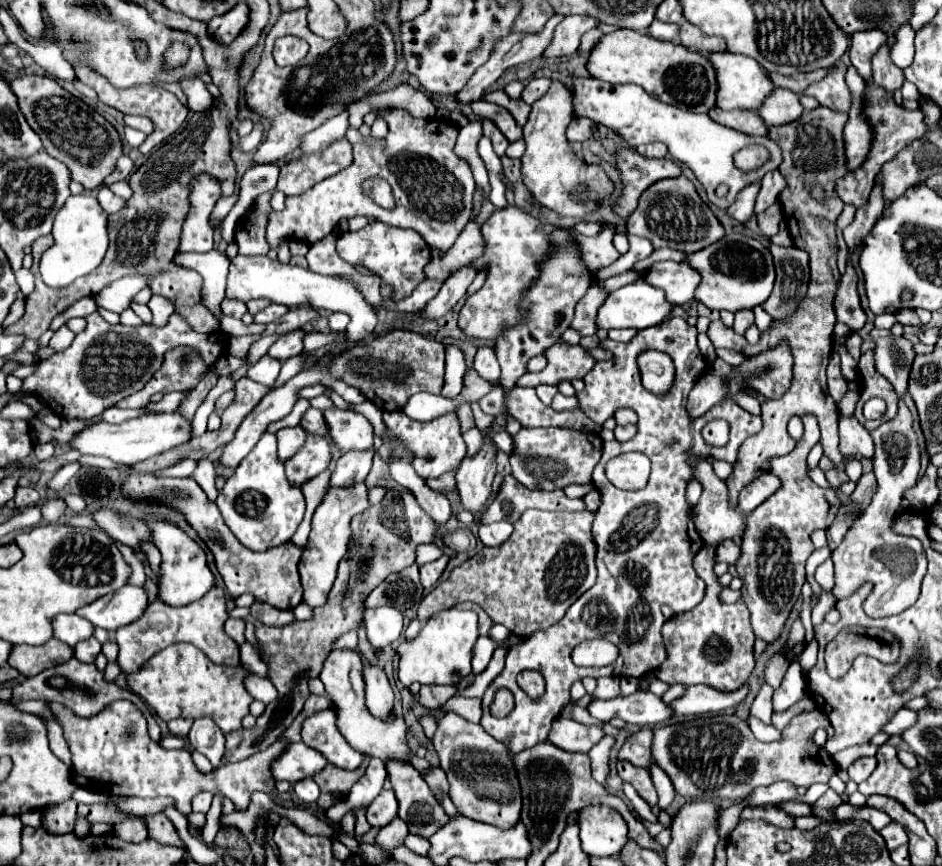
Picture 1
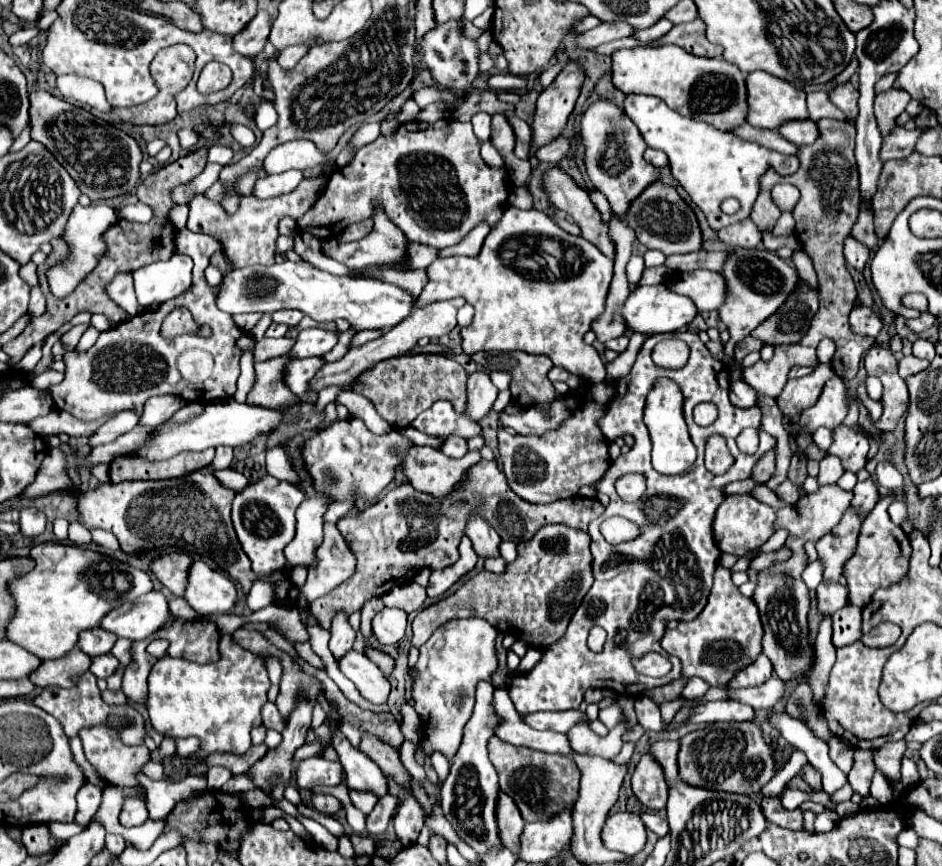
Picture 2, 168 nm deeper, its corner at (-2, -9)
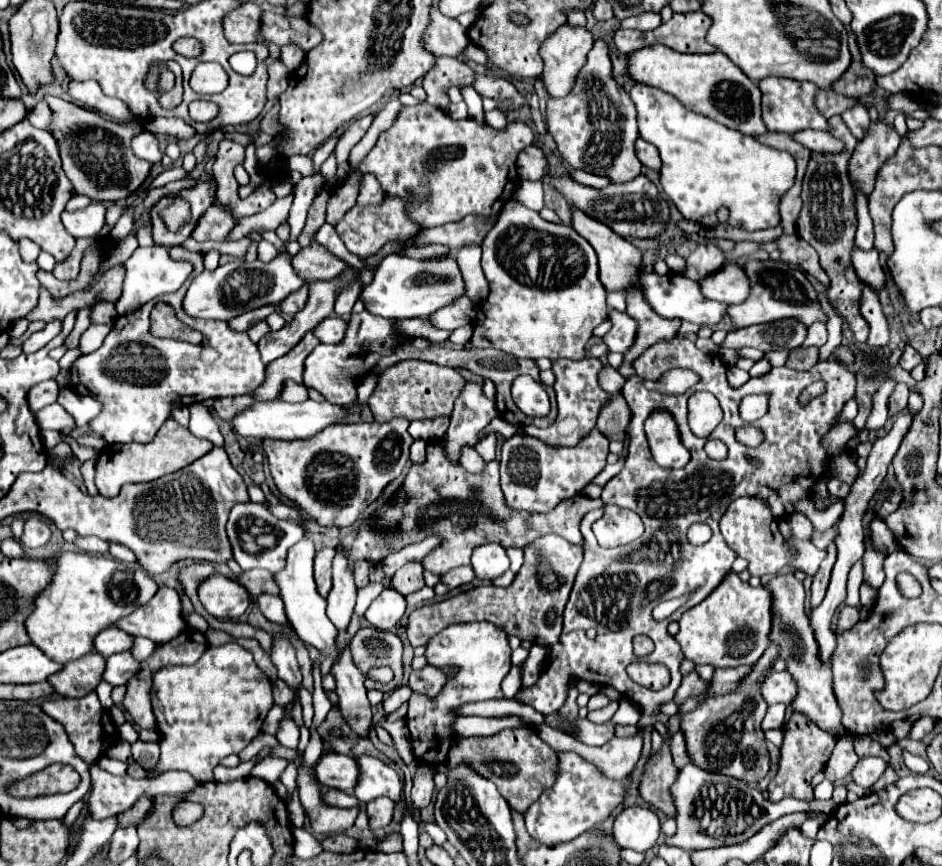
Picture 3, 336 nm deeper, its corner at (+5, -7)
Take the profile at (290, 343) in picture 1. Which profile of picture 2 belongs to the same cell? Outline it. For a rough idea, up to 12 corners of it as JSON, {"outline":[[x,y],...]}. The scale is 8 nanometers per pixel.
{"outline":[[302,330],[290,352],[294,358],[324,356],[338,342],[338,332]]}

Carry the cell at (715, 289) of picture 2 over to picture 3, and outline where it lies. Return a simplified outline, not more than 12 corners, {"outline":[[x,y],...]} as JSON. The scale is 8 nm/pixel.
{"outline":[[739,264],[701,278],[707,300],[739,304],[749,280]]}

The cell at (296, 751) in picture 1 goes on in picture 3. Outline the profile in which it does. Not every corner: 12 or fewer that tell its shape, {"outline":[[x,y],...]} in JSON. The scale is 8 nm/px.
{"outline":[[351,756],[319,758],[317,780],[353,792],[359,768]]}

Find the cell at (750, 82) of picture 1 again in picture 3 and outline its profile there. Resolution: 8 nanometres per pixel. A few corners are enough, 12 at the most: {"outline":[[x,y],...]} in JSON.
{"outline":[[789,78],[757,82],[767,130],[827,130],[813,106],[817,86]]}

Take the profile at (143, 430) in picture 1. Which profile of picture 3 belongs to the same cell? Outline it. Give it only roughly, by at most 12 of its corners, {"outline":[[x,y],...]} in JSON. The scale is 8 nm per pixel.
{"outline":[[255,402],[229,422],[243,438],[303,440],[347,412],[329,402]]}

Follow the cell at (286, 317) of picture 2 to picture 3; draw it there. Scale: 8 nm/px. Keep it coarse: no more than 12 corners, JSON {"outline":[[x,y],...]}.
{"outline":[[307,288],[287,296],[277,310],[297,314],[307,302]]}

